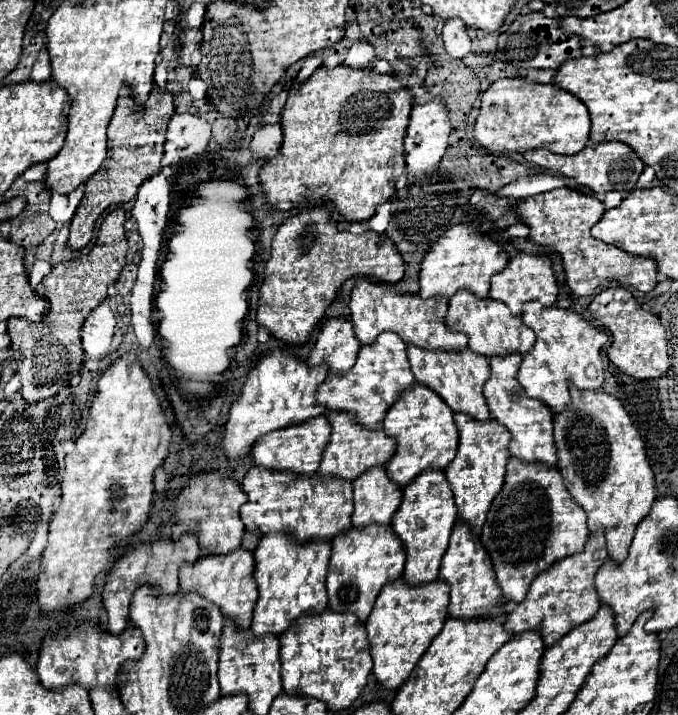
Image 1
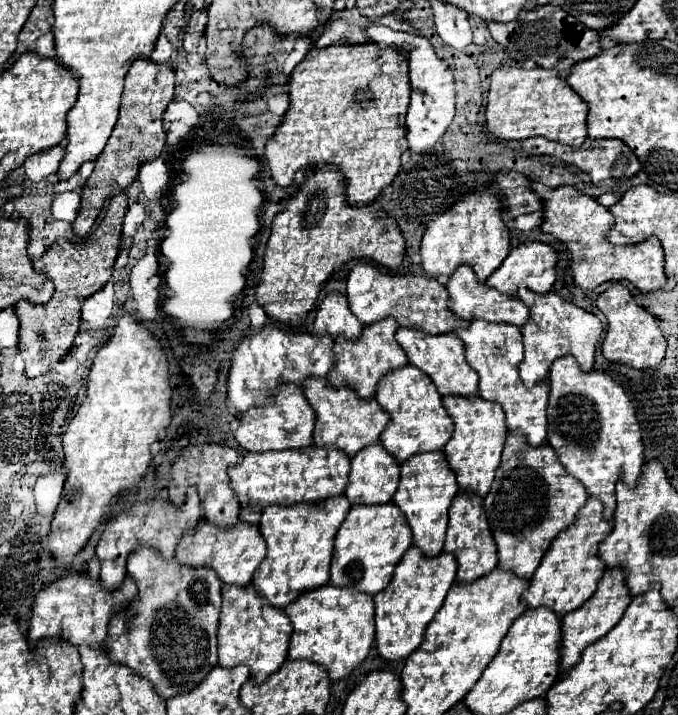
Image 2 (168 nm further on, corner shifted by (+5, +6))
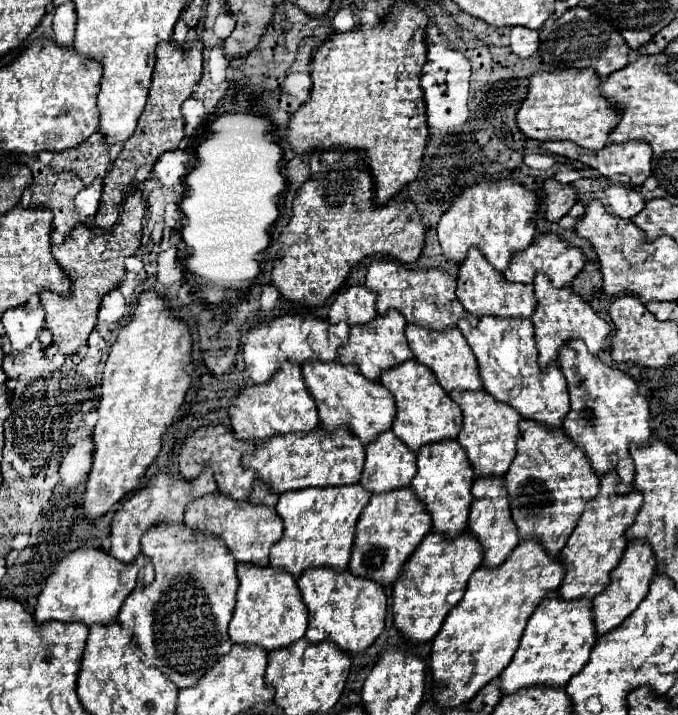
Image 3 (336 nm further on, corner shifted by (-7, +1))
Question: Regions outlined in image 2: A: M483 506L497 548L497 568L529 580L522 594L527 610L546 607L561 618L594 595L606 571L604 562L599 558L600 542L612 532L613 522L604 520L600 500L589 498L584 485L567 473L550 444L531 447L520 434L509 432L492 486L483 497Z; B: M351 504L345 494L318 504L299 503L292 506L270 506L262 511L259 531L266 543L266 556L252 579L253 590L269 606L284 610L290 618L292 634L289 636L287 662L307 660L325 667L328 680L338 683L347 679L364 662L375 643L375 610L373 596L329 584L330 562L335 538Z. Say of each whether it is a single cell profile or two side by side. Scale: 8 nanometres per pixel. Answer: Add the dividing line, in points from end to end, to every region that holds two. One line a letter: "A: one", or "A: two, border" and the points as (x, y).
A: two, border (589, 498), (577, 512), (575, 520), (569, 527), (551, 542), (529, 579)
B: two, border (328, 584), (326, 583), (302, 593), (282, 609)

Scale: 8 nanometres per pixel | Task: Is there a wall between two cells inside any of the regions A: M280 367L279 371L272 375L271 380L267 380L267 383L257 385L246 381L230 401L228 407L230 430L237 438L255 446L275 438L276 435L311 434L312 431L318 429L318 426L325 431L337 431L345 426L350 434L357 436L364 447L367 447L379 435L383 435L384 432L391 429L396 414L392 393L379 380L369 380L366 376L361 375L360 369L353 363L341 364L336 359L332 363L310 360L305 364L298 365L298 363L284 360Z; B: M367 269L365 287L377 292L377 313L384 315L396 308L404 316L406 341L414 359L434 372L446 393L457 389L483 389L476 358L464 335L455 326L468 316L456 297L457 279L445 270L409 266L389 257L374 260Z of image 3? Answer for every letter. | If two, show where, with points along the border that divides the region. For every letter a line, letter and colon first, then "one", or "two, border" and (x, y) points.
A: two, border (301, 365), (303, 384), (317, 409), (319, 425)
B: two, border (407, 323), (415, 323), (428, 329), (443, 329), (449, 325), (454, 325)

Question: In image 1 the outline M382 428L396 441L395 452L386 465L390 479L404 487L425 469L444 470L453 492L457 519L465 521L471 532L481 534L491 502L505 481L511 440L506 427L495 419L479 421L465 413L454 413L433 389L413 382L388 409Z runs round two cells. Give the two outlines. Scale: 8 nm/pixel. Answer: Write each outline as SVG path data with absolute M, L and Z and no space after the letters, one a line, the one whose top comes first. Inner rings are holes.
M413 382L413 385L401 391L397 402L385 414L382 428L388 437L396 441L395 452L387 462L386 471L400 487L413 481L425 469L445 470L455 459L459 433L454 412L433 389L423 383Z
M454 413L454 420L459 433L459 443L455 459L444 472L453 492L458 511L457 519L465 521L471 532L481 534L491 502L501 491L505 481L511 437L506 427L495 419L479 421L465 413Z

